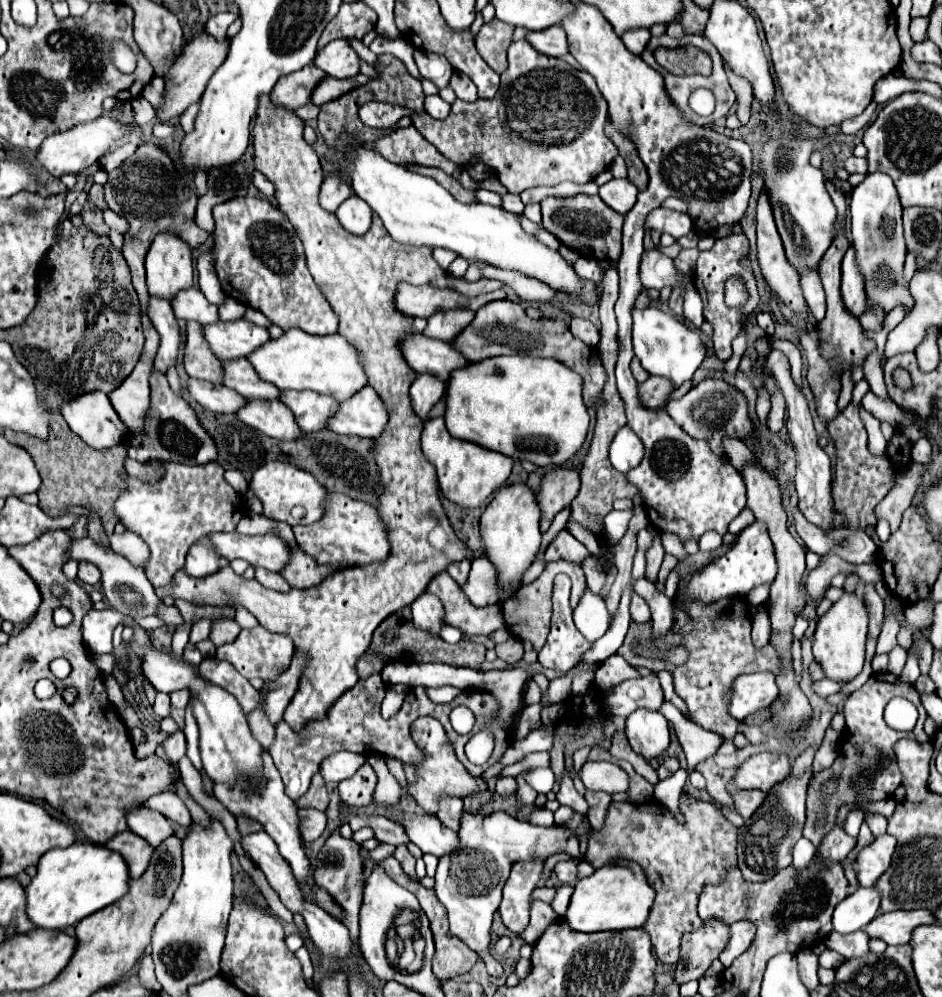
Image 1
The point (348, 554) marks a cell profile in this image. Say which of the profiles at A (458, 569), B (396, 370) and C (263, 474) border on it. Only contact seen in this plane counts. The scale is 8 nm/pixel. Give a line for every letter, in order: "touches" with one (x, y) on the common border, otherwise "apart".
A: apart
B: touches (387, 538)
C: touches (316, 520)

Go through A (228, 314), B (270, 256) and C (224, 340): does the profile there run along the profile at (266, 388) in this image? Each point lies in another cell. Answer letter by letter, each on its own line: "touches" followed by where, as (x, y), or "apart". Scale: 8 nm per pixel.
A: apart
B: apart
C: touches (235, 359)

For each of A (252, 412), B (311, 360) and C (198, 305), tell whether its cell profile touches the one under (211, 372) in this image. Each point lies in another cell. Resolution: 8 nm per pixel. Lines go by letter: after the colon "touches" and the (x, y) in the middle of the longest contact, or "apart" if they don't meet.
A: apart
B: apart
C: touches (196, 321)

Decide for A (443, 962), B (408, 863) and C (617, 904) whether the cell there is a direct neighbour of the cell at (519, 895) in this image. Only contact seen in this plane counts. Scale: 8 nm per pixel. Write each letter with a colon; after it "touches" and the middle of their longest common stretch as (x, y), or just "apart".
A: apart
B: apart
C: apart

